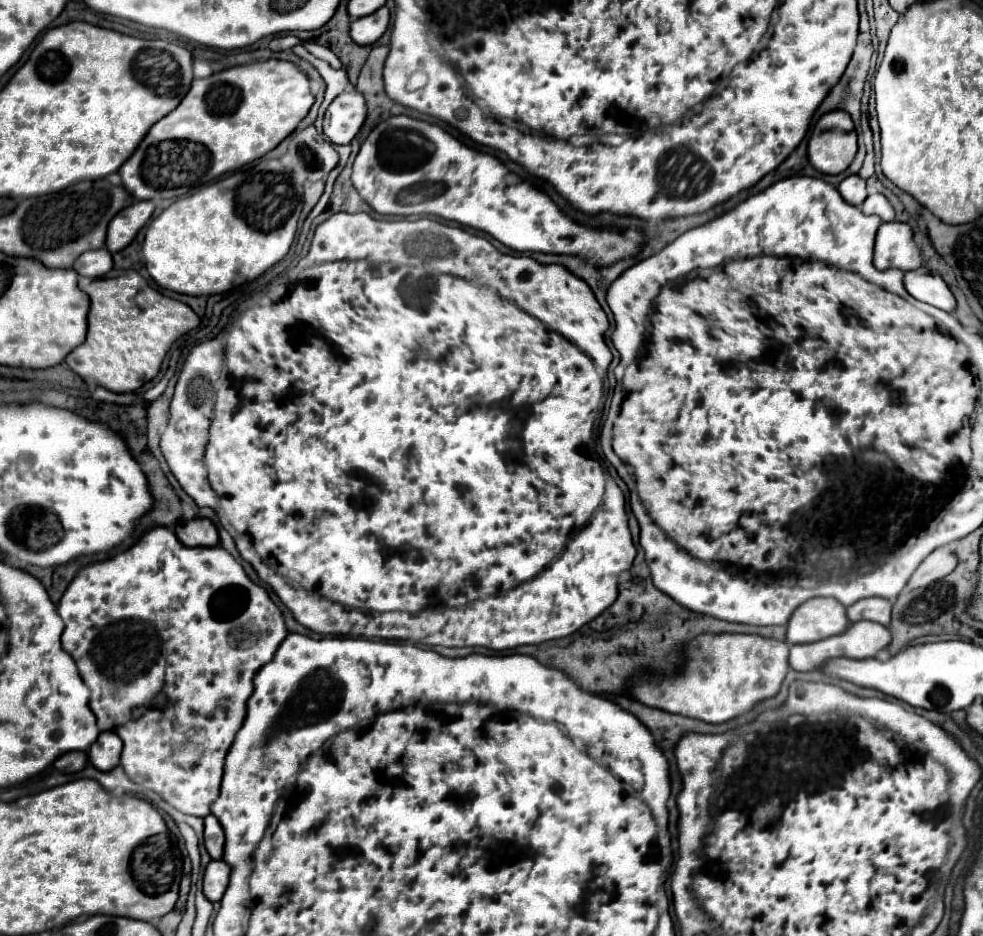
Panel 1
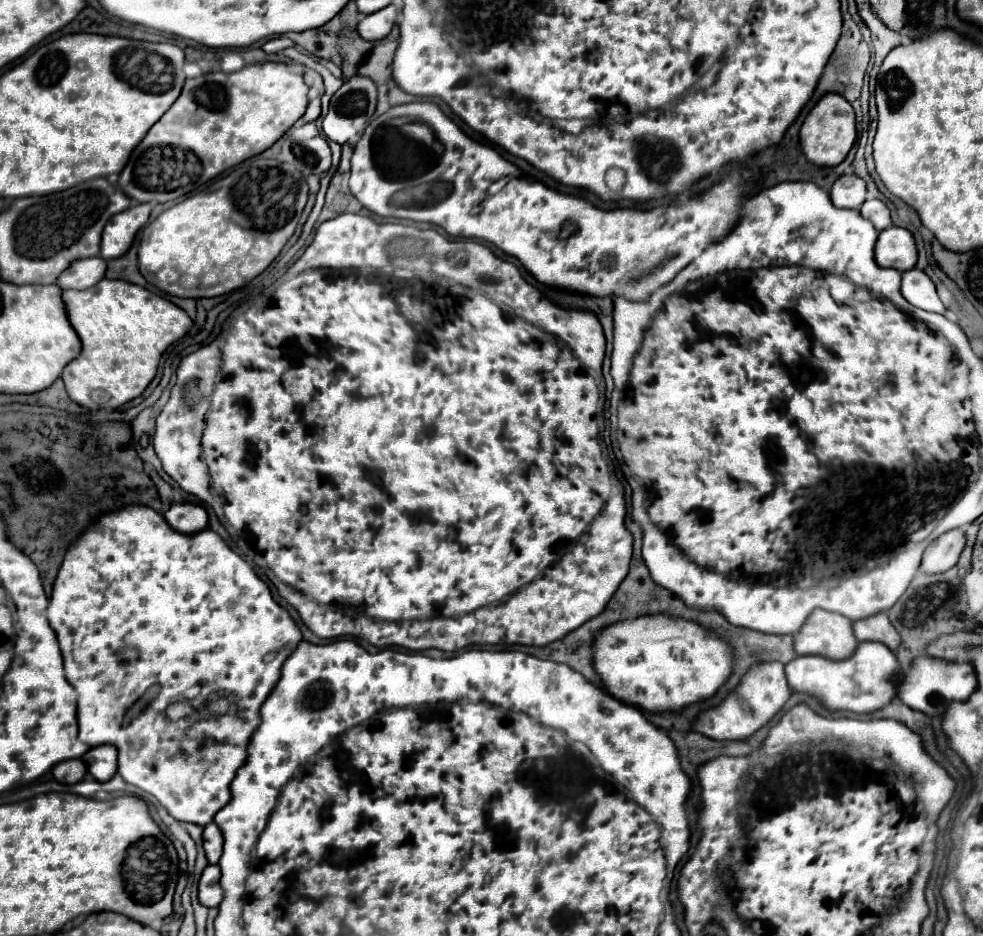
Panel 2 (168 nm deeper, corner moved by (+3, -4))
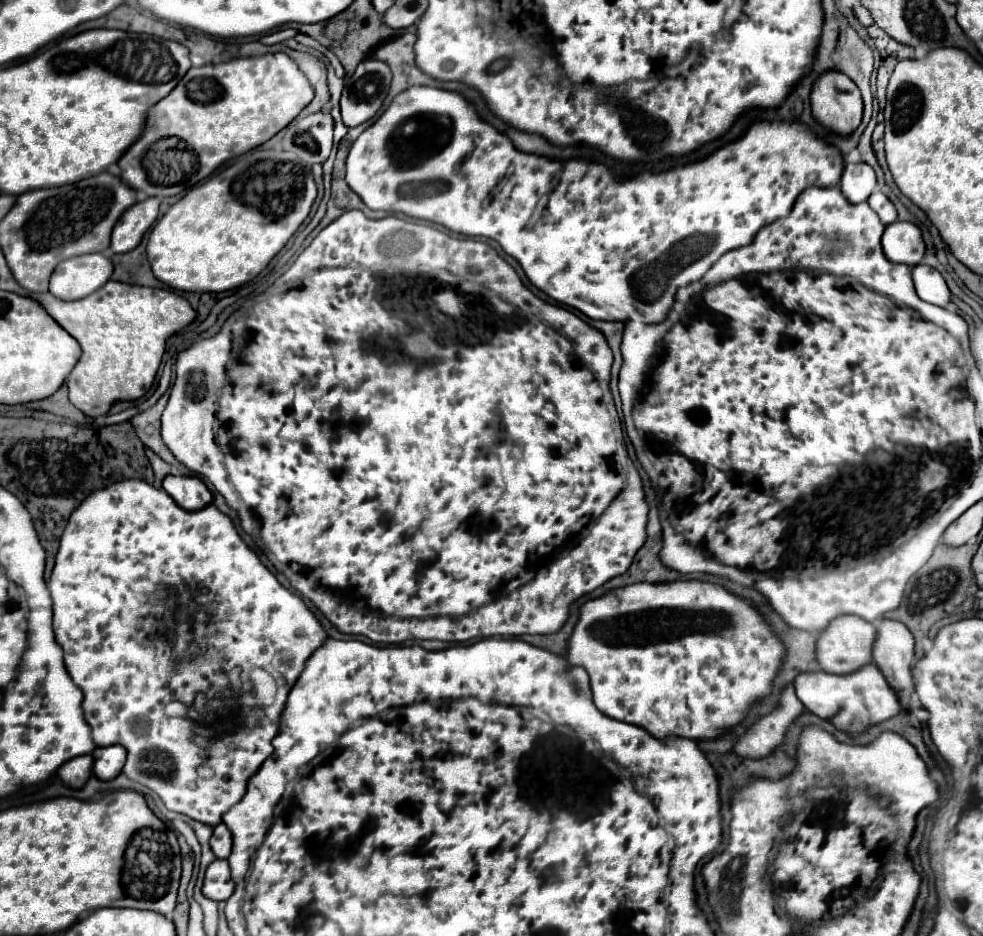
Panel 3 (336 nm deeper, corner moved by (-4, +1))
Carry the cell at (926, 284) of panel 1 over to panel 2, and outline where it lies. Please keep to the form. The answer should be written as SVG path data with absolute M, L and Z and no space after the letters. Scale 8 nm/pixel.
M910 269L902 273L902 295L908 303L914 307L920 307L924 311L932 313L944 313L946 307L942 305L934 283L930 277L920 269Z

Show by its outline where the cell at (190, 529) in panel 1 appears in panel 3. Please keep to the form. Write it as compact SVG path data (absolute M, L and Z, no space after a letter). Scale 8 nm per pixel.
M167 476L163 488L185 510L201 510L213 502L213 494L197 476Z

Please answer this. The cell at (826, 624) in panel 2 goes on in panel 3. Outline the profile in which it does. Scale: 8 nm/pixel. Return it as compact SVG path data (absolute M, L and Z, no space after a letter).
M855 616L835 618L835 622L831 622L831 626L827 626L827 630L819 634L819 640L817 640L817 660L821 670L827 670L827 674L853 674L859 668L871 664L875 636L877 636L875 626L869 622L863 622L861 618L855 618Z

